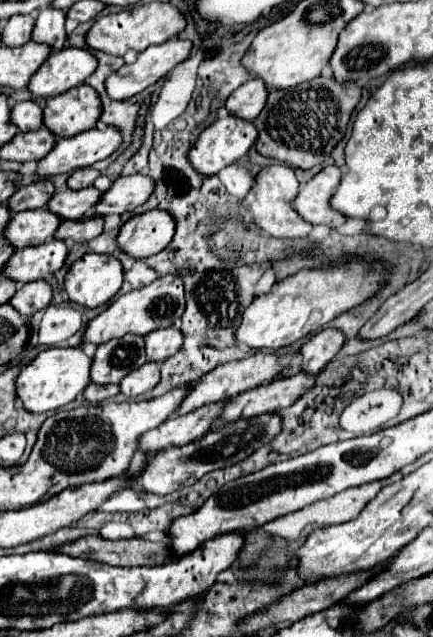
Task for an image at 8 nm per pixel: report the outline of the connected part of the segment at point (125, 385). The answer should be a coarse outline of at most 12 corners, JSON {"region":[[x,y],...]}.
{"region":[[144,363],[126,379],[120,393],[144,395],[160,379],[158,363]]}

